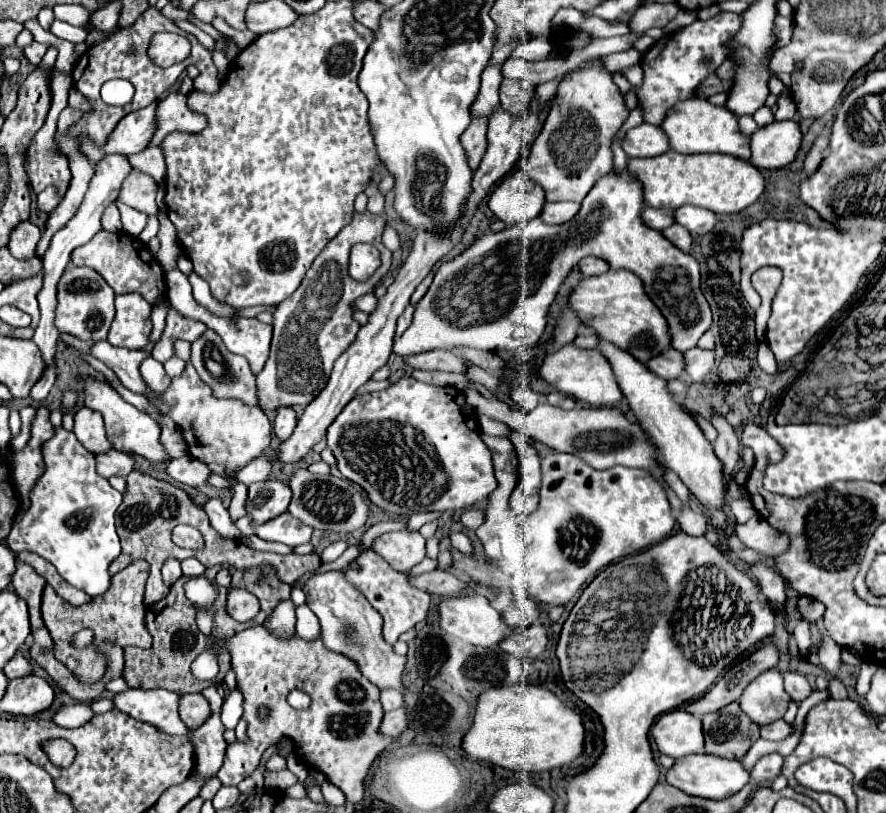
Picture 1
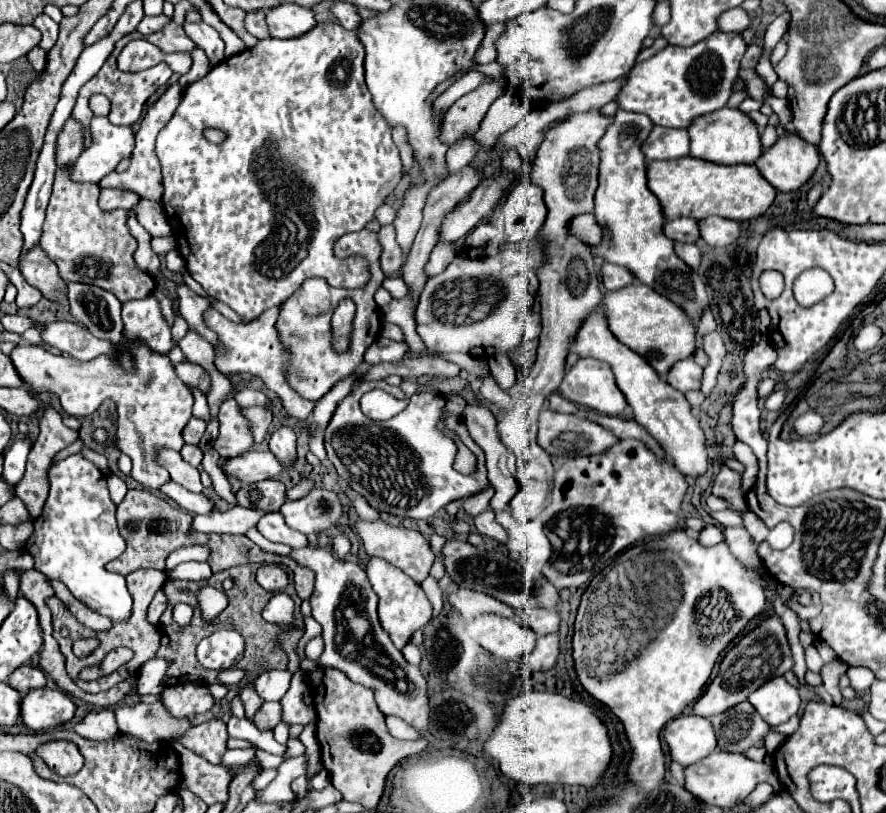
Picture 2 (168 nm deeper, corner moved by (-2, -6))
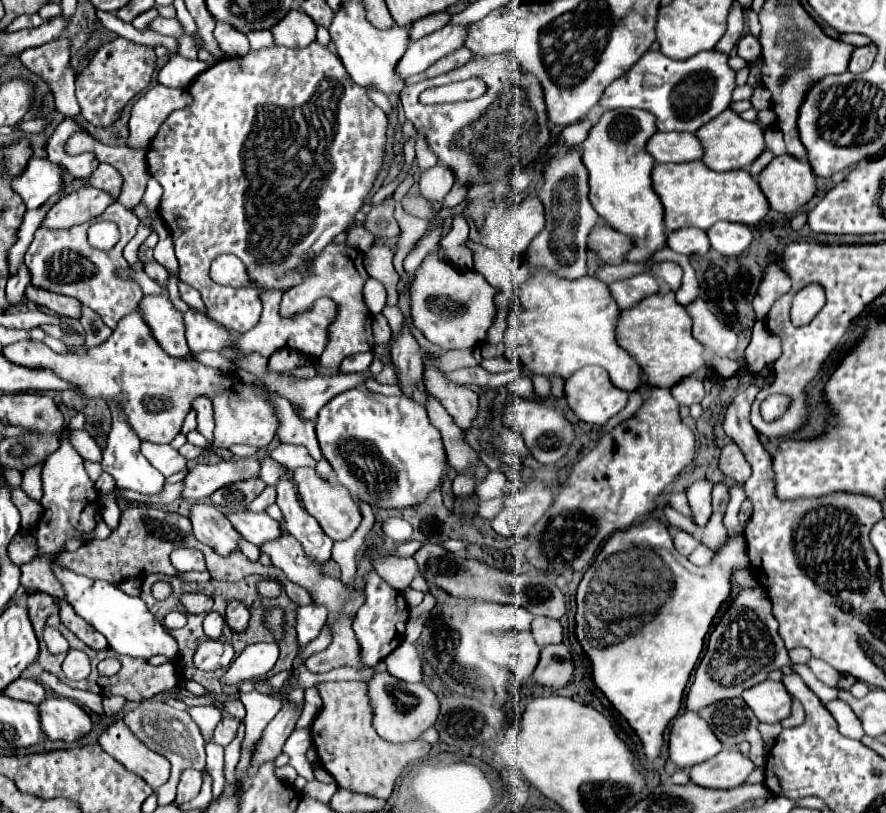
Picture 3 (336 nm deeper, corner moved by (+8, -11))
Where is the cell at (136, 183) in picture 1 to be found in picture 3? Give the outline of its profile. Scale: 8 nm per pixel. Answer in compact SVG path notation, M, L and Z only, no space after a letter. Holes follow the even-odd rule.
M81 187L67 197L63 197L57 205L53 205L45 219L41 221L41 227L45 229L67 229L73 225L81 225L85 221L91 221L99 217L109 205L113 203L113 197L101 189L95 187Z

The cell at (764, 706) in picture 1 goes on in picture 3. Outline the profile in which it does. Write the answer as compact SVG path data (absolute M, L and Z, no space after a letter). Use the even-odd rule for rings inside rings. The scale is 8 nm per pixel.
M761 681L745 689L743 699L761 723L777 723L791 715L791 695L781 681Z

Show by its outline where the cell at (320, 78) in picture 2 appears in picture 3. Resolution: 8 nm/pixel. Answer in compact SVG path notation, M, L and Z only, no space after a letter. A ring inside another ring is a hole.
M317 41L305 49L287 49L287 47L275 45L269 49L249 51L245 57L239 57L239 59L223 59L223 61L215 63L213 67L209 67L205 73L201 73L193 81L193 85L189 87L189 93L193 97L193 103L181 111L171 113L163 121L157 135L153 137L153 141L149 145L149 153L147 153L147 167L149 167L149 173L165 189L161 205L159 205L159 213L161 213L163 221L167 223L167 227L171 229L171 235L175 241L175 255L179 261L181 281L185 281L185 283L193 285L197 291L201 291L203 303L205 303L205 313L213 321L221 323L223 327L227 325L227 329L235 329L239 333L245 333L245 331L253 329L261 317L263 307L261 307L261 299L259 299L259 289L261 287L285 289L285 287L293 287L293 285L301 283L303 267L309 259L309 251L311 249L323 249L335 235L339 235L339 233L347 231L347 227L351 227L355 213L361 211L361 205L365 203L365 197L369 197L369 191L371 191L371 187L377 179L377 173L381 169L387 117L385 117L383 109L377 107L367 97L367 91L361 85L355 85L355 81L351 81L349 73L345 71L343 63L339 61L339 57L333 51L321 47ZM307 201L313 201L313 211L309 211ZM221 253L237 255L247 265L249 275L255 281L255 287L235 289L235 287L223 287L223 285L215 283L209 277L209 267L211 267L213 259L219 257Z

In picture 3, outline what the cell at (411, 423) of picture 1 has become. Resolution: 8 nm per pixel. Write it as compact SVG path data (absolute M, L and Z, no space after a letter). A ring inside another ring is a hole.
M365 387L349 389L347 393L339 393L339 397L333 397L327 405L323 405L315 429L321 451L335 469L335 479L349 489L355 501L363 499L377 509L415 507L447 479L449 465L443 451L441 433L431 425L425 407L405 395L385 397L371 393Z

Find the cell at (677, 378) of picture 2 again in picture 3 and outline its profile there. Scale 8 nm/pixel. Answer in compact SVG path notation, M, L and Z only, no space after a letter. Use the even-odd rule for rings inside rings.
M695 375L683 379L681 383L677 383L675 387L671 387L671 393L675 397L675 401L679 405L693 405L693 403L701 403L705 397L705 387L703 381L699 381Z

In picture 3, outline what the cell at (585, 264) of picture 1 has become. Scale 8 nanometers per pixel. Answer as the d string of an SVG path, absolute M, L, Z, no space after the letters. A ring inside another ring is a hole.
M635 275L631 279L625 281L617 281L609 285L613 297L617 299L621 309L631 309L633 305L637 305L641 299L655 295L661 291L661 285L657 283L657 279L653 275Z

